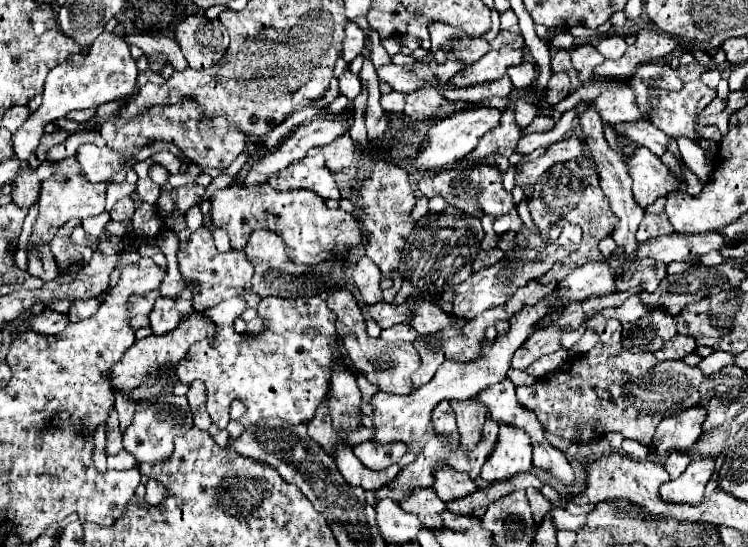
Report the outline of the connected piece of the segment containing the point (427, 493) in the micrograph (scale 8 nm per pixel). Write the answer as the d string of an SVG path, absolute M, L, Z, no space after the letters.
M416 488L414 494L410 498L404 498L400 502L400 506L410 512L410 514L416 514L422 524L426 528L444 528L444 522L442 522L442 512L446 510L446 504L442 504L442 500L438 500L436 492L432 488Z

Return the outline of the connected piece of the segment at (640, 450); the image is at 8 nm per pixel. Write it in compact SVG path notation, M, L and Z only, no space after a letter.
M624 439L622 450L624 451L624 454L628 454L630 458L634 458L636 461L643 462L647 460L648 446L640 444L635 440Z

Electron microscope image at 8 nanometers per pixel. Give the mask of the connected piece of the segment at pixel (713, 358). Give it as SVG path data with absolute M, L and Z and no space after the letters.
M712 352L708 358L704 358L698 368L704 372L704 376L710 376L712 372L718 372L722 366L732 364L732 354L730 352Z

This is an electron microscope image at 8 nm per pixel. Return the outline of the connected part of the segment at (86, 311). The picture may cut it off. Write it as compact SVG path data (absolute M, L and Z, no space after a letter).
M78 298L78 300L74 300L70 304L70 310L66 312L66 316L68 316L70 322L80 322L84 318L94 316L96 310L98 310L98 306L100 306L100 300L96 300L96 298L88 298L88 300L80 300Z

